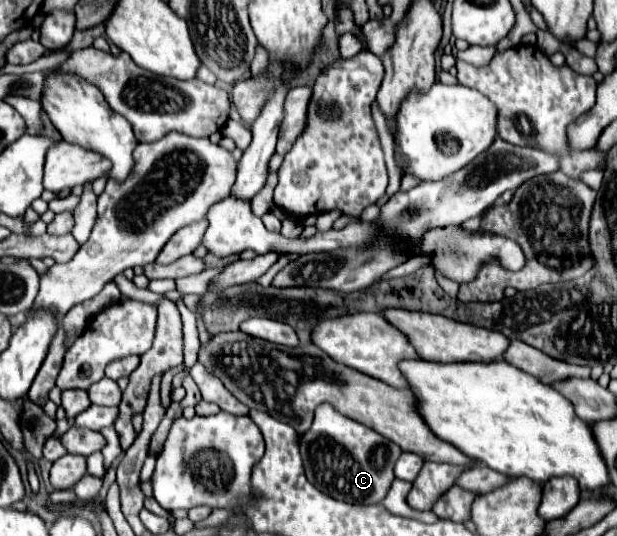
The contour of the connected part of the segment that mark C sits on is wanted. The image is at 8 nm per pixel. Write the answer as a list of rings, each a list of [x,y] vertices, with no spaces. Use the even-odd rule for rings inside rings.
[[[329,404],[315,410],[313,426],[301,436],[301,456],[307,480],[335,500],[349,504],[381,504],[395,480],[393,466],[401,448],[375,430],[339,414]]]

